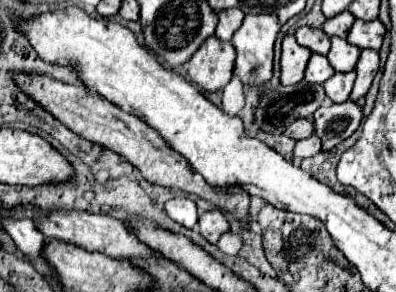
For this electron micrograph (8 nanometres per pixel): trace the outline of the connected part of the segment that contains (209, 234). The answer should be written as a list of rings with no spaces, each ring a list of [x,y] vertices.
[[[209,210],[203,216],[199,216],[199,226],[201,226],[201,236],[211,244],[217,244],[221,234],[229,230],[229,222],[221,210]]]

